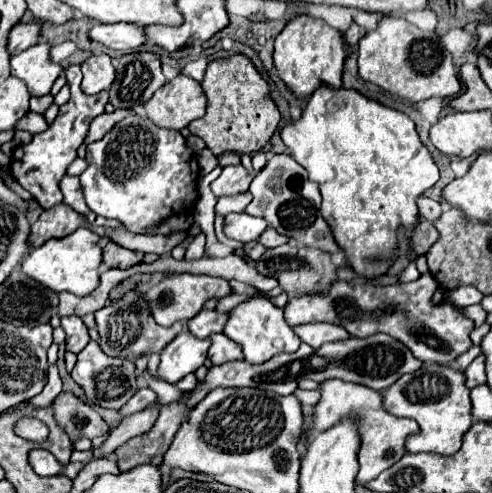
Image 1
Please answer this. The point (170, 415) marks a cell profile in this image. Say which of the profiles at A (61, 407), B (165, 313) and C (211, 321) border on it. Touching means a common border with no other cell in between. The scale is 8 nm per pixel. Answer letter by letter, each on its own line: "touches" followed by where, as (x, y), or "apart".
A: apart
B: apart
C: apart

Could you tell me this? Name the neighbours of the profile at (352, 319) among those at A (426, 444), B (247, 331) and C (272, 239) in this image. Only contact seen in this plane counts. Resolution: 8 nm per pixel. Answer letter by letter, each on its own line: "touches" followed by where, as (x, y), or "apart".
A: touches (437, 363)
B: touches (285, 319)
C: apart

